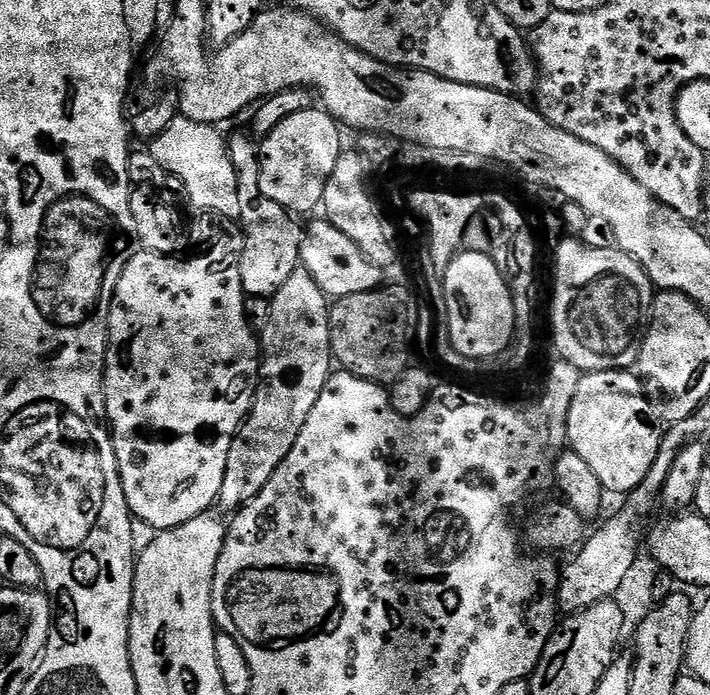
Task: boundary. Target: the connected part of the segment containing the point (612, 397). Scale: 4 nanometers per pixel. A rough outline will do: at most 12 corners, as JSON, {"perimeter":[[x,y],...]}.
{"perimeter":[[635,371],[586,372],[567,443],[605,493],[650,474],[665,434]]}

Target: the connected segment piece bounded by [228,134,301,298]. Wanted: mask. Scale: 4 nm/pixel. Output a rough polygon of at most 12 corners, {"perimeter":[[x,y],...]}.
{"perimeter":[[231,137],[242,286],[271,298],[301,267],[293,217],[262,194],[257,141]]}

